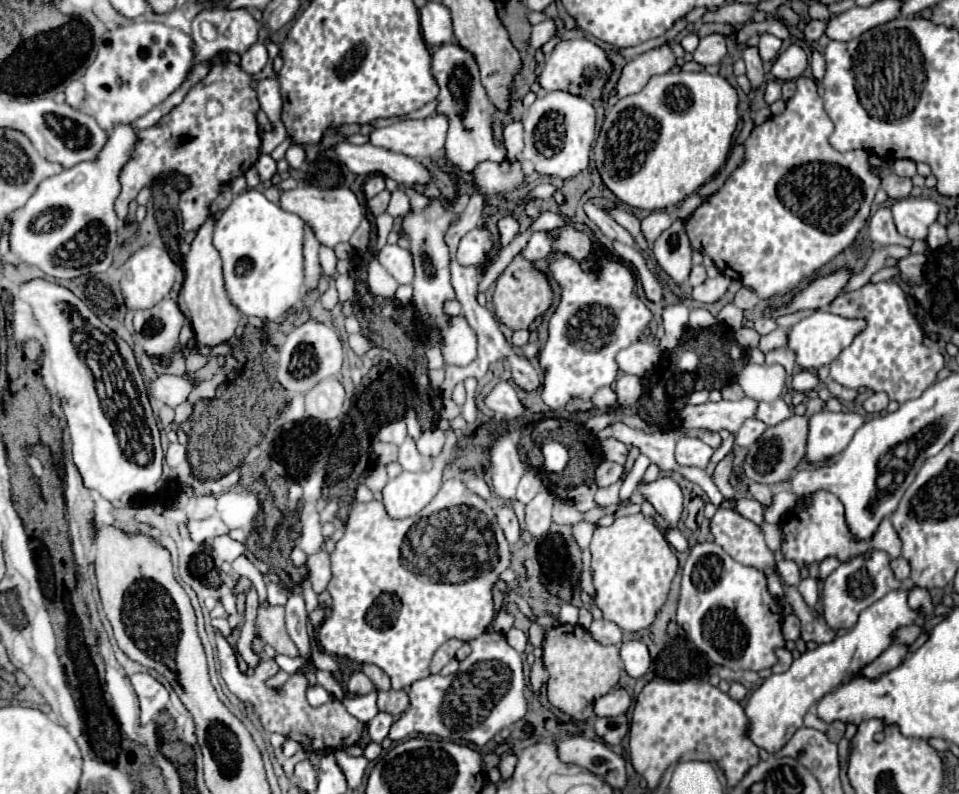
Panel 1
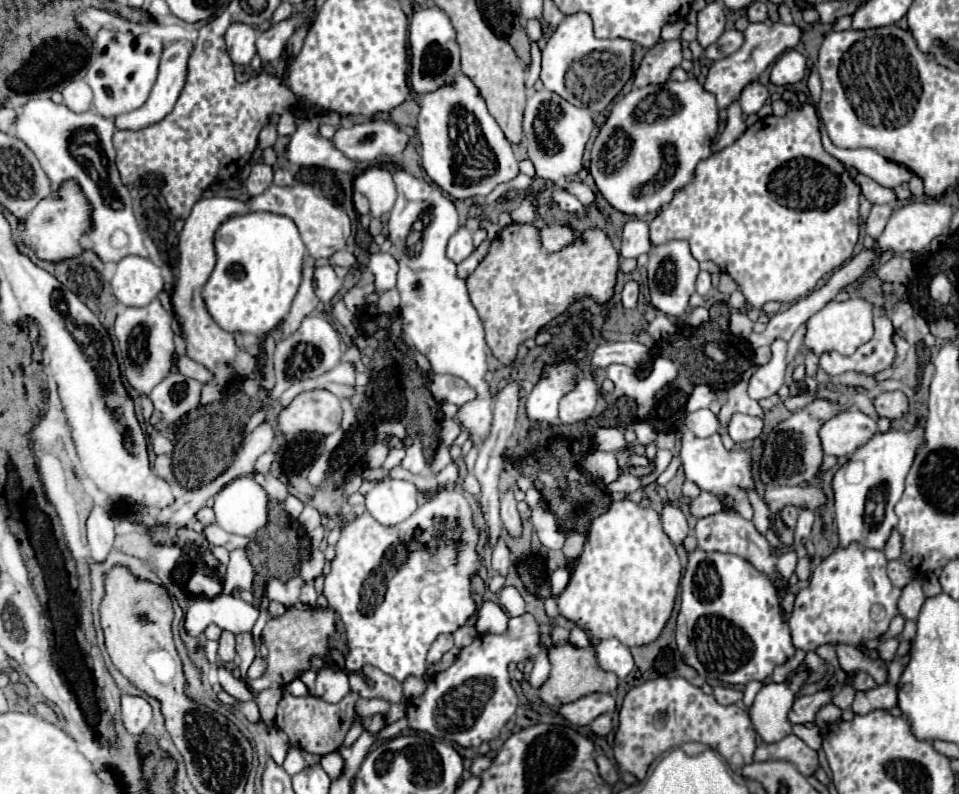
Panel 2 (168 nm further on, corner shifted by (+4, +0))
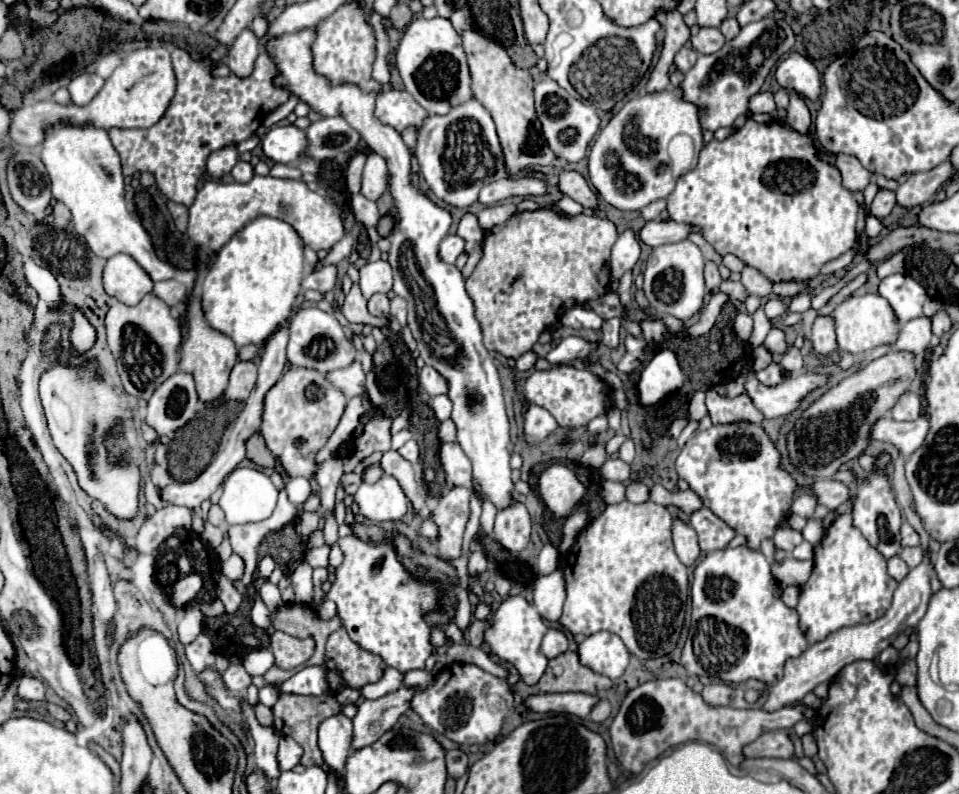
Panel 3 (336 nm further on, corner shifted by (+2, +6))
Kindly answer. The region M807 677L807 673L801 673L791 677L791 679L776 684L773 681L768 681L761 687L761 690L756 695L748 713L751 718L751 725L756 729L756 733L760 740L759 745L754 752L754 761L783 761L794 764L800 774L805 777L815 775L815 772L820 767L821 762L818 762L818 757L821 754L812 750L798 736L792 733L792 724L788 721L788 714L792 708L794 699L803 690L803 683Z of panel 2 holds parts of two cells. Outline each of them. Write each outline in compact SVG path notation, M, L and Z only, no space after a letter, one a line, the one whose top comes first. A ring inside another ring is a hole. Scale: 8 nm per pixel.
M801 673L780 684L771 680L763 684L747 709L760 742L779 742L792 733L793 725L788 721L788 714L794 699L803 690L806 677L807 673Z
M793 733L785 736L779 742L770 744L760 742L753 756L756 762L790 762L805 777L815 775L821 765L821 762L818 762L818 757L821 758L821 754L809 748L803 740Z

